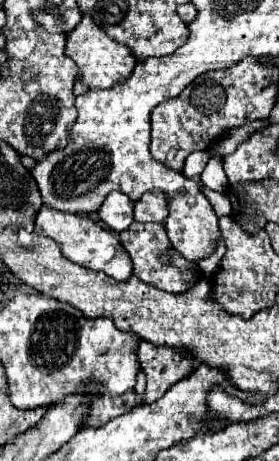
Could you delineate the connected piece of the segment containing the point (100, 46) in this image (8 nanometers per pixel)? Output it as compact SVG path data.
M83 16L83 20L77 24L77 28L67 36L65 54L71 60L75 60L77 68L83 76L83 84L87 84L89 88L111 88L115 84L121 84L131 76L131 72L137 64L133 52L127 46L111 40L105 34L105 30L93 22L91 16Z

